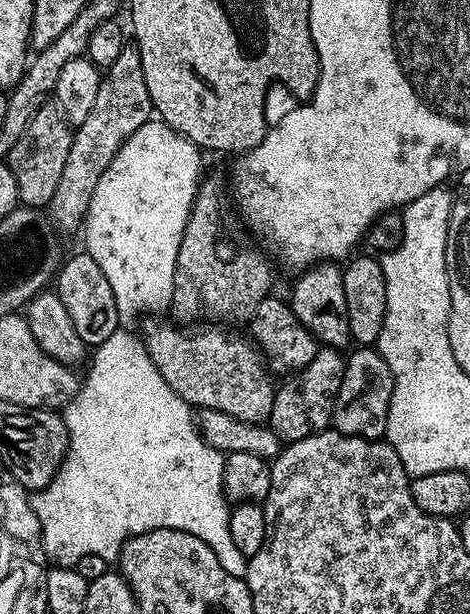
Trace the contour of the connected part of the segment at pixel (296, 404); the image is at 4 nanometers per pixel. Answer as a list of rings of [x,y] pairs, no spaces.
[[[322,347],[300,372],[290,375],[282,388],[276,389],[267,421],[277,439],[282,442],[302,440],[316,432],[324,432],[333,418],[333,400],[345,377],[346,357],[333,348]]]

